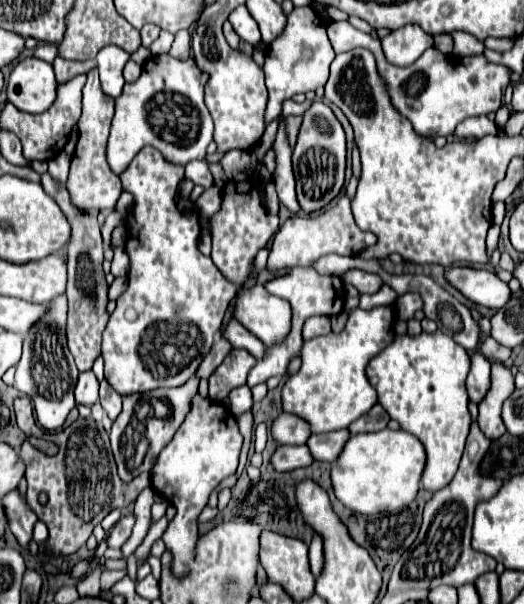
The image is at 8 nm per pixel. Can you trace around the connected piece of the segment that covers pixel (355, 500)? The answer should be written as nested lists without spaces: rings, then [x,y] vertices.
[[[380,430],[352,434],[330,468],[330,480],[336,498],[360,514],[392,512],[408,506],[420,490],[420,472],[424,470],[424,446],[416,436],[404,430]]]

